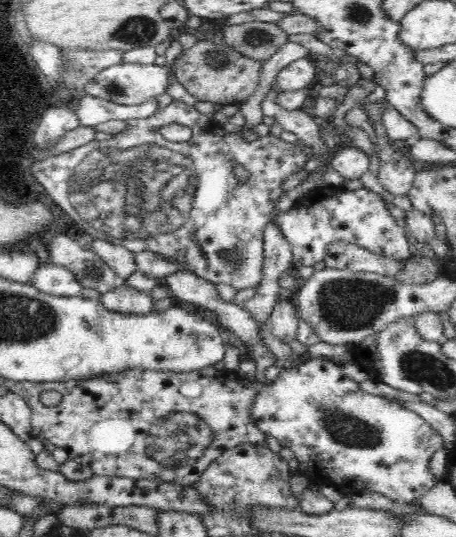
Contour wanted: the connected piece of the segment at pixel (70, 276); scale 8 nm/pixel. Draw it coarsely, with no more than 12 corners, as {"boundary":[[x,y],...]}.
{"boundary":[[53,263],[41,265],[30,284],[41,292],[80,296],[74,272]]}

